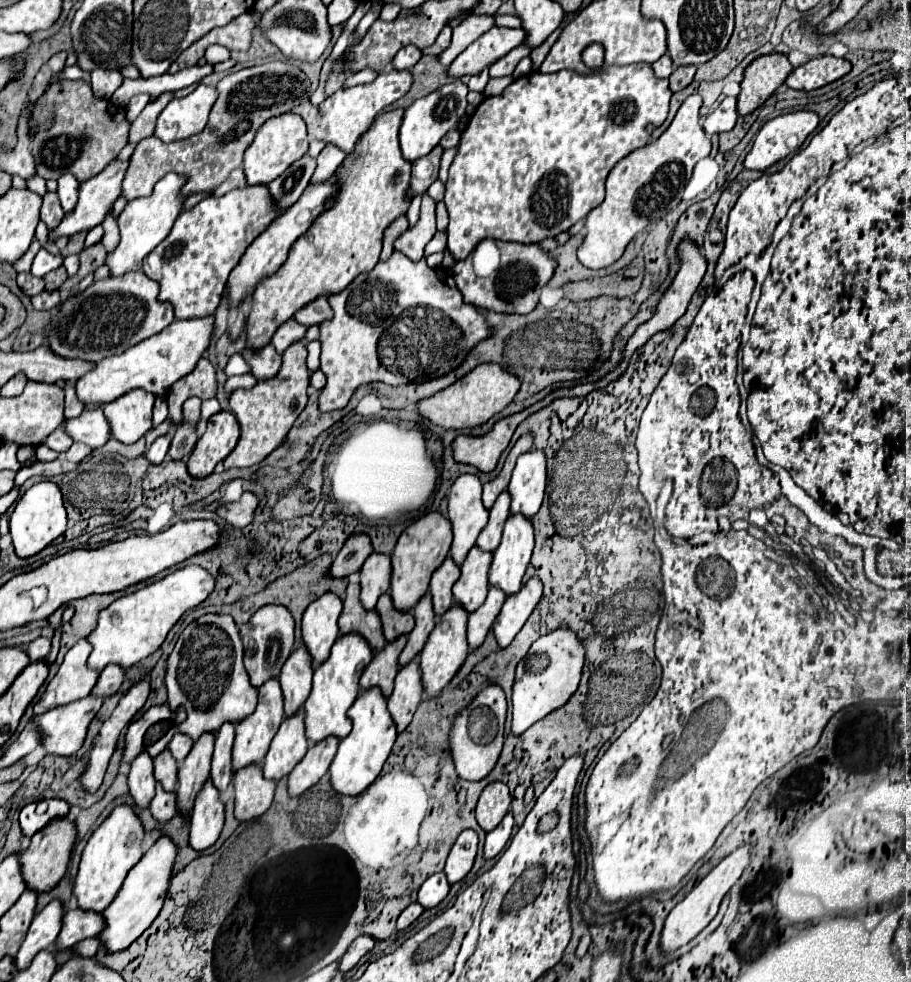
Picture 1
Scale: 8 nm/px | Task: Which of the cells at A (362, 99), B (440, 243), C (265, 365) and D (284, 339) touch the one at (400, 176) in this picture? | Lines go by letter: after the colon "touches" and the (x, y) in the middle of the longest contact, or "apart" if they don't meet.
A: touches (364, 133)
B: apart
C: touches (257, 351)
D: touches (279, 327)

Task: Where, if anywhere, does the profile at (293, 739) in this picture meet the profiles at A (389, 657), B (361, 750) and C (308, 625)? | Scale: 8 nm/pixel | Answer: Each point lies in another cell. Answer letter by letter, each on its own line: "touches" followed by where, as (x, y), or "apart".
A: apart
B: apart
C: apart

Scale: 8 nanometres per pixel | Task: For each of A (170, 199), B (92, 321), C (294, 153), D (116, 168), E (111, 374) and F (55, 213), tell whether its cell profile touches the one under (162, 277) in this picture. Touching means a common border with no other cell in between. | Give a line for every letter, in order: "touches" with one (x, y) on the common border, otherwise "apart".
A: touches (161, 241)
B: touches (157, 292)
C: touches (256, 185)
D: apart
E: touches (194, 317)
F: apart

